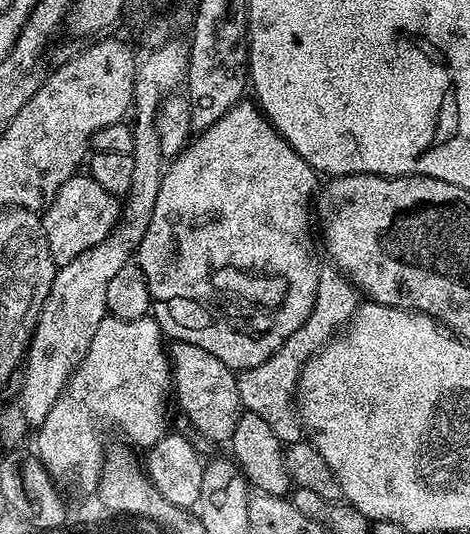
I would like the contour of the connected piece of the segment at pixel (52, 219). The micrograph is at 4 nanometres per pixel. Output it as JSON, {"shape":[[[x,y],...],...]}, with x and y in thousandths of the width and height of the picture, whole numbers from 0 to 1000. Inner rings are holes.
{"shape":[[[189,326],[155,328],[147,341],[132,345],[87,404],[96,446],[104,453],[104,476],[119,496],[155,491],[164,476],[217,453],[245,427],[255,388],[255,369],[236,367],[221,352],[206,348]]]}

